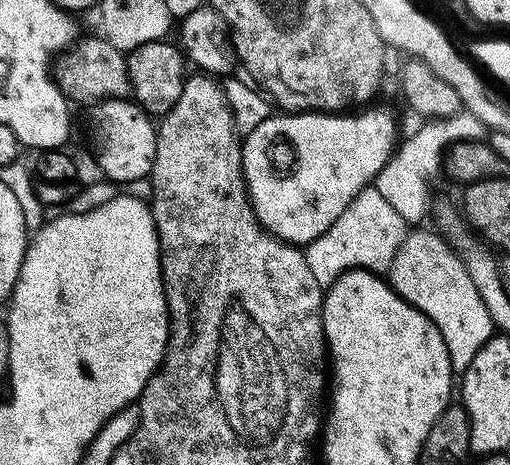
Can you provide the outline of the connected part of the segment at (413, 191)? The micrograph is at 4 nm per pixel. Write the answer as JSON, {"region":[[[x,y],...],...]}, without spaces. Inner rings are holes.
{"region":[[[461,112],[456,118],[428,119],[407,140],[400,141],[398,148],[392,153],[390,161],[378,172],[373,187],[381,194],[381,198],[396,210],[397,214],[408,224],[419,224],[430,213],[431,180],[441,172],[445,151],[461,140],[482,139],[485,127],[473,115]]]}

